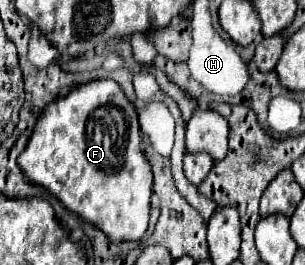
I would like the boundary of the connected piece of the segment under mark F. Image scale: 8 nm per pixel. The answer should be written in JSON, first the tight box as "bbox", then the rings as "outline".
{"bbox":[18,80,152,242],"outline":[[[92,80],[72,88],[64,98],[46,106],[42,122],[34,128],[26,150],[18,156],[18,166],[24,176],[52,192],[68,210],[76,212],[82,220],[98,226],[112,242],[140,240],[148,228],[150,196],[152,196],[152,170],[142,152],[142,132],[134,104],[124,96],[116,80]]]}

